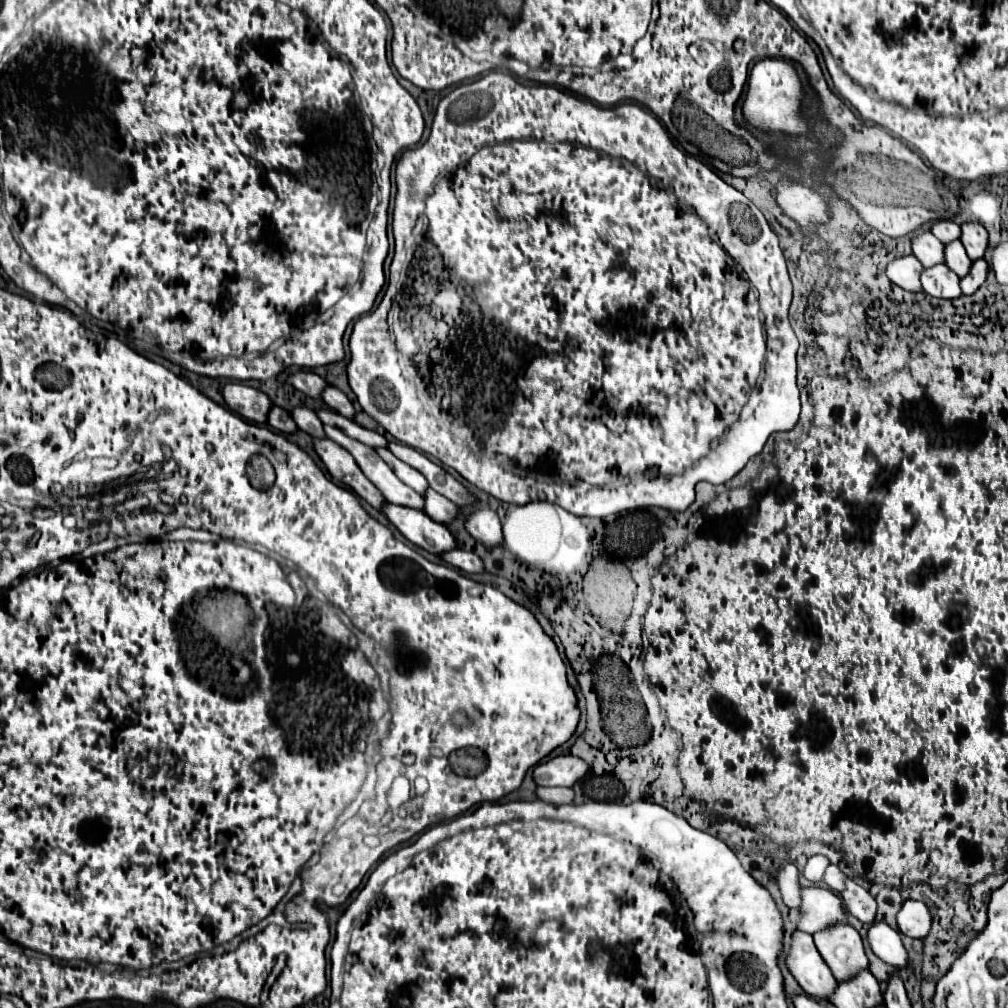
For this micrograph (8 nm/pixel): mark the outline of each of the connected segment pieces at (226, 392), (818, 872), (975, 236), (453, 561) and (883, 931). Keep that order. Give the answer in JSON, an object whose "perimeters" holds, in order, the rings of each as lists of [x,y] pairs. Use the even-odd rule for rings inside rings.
{"perimeters":[[[[227,383],[223,387],[223,399],[229,409],[253,423],[265,423],[271,401],[265,393],[247,387],[243,383]]],[[[813,855],[807,859],[805,863],[805,869],[803,869],[803,875],[811,881],[811,883],[817,883],[823,879],[823,871],[825,867],[829,865],[829,859],[823,857],[823,855]]],[[[963,223],[961,225],[961,243],[969,255],[969,259],[981,259],[987,247],[987,231],[979,223]]],[[[451,549],[451,551],[445,551],[441,553],[441,559],[461,571],[467,571],[467,573],[481,573],[483,571],[483,563],[481,559],[471,553],[471,551],[465,551],[465,549]]],[[[873,921],[867,929],[867,939],[875,955],[879,955],[883,961],[891,963],[895,969],[901,969],[907,965],[907,951],[897,935],[895,929],[891,929],[885,921]]]]}

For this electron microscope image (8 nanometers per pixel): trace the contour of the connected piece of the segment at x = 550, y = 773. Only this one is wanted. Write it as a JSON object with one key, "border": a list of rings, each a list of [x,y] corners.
{"border":[[[557,755],[549,761],[535,765],[533,779],[537,785],[545,787],[571,787],[575,781],[583,779],[589,773],[589,765],[573,755]]]}

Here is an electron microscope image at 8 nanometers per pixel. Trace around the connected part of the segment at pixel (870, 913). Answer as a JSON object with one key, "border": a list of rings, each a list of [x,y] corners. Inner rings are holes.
{"border":[[[845,877],[845,889],[841,891],[841,901],[847,913],[855,915],[861,923],[871,923],[875,919],[877,903],[867,889],[857,885],[853,879]]]}

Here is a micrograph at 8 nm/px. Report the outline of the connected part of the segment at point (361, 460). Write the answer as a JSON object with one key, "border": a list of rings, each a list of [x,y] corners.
{"border":[[[325,427],[325,435],[353,455],[363,475],[381,491],[381,495],[389,503],[411,507],[411,509],[423,509],[423,497],[415,493],[411,487],[407,487],[405,483],[401,483],[397,475],[389,469],[389,465],[375,453],[375,449],[363,445],[357,439],[347,437],[343,431],[337,431],[337,427]]]}

